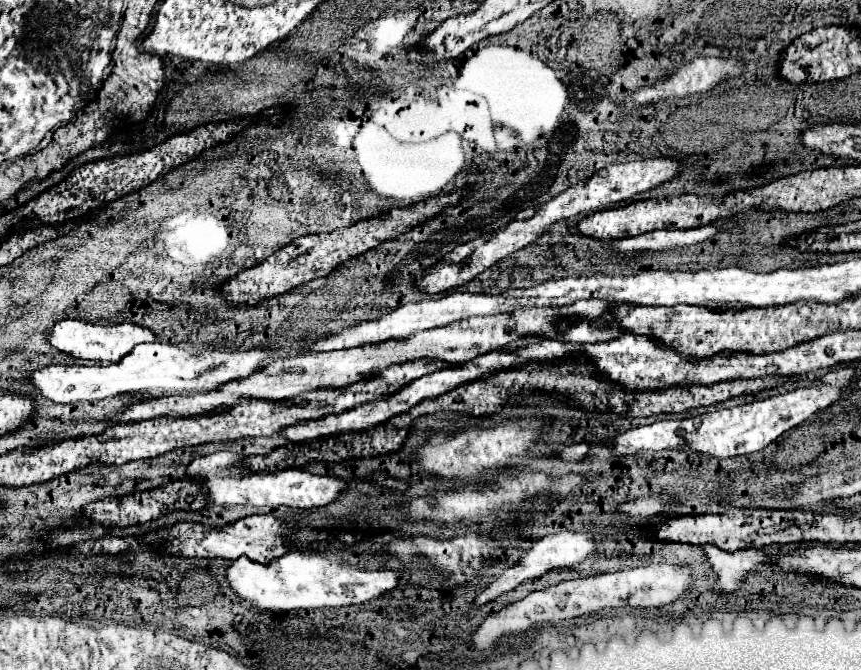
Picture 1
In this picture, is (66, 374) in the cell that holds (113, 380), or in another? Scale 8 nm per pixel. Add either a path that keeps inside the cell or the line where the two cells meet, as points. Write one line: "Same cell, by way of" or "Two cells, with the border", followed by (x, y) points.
Same cell, by way of (89, 379)

